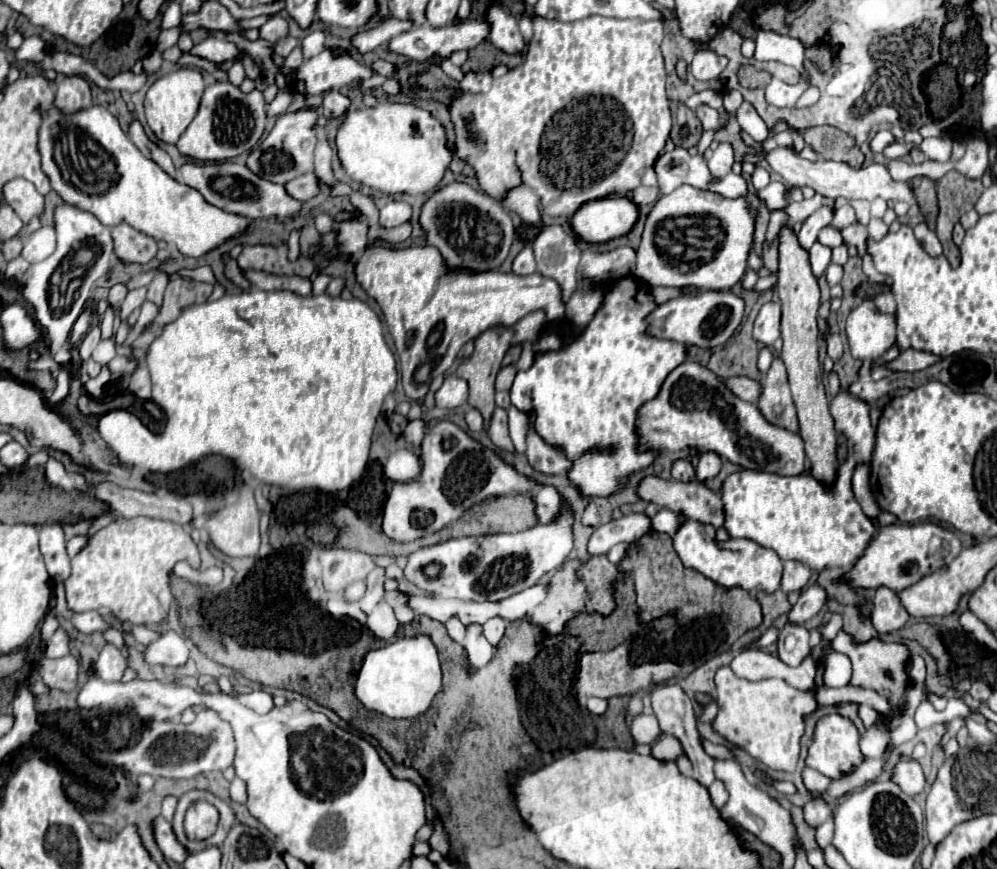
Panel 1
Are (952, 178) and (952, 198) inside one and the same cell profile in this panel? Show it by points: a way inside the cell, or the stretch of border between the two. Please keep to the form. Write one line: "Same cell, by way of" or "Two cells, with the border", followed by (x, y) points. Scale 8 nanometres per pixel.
Same cell, by way of (955, 188)

